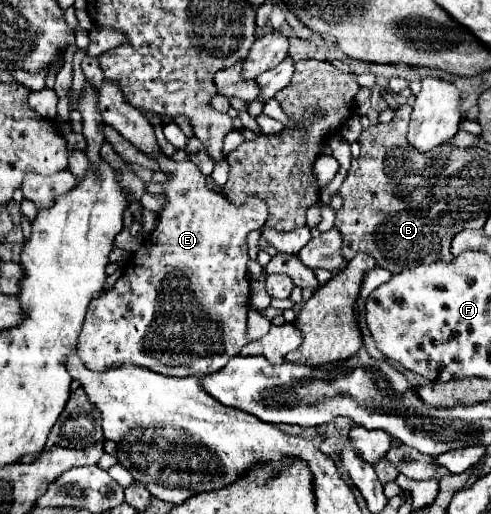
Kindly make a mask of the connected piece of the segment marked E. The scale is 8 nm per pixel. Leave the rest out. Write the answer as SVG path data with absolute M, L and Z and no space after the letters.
M103 81L101 89L99 89L99 113L103 117L103 123L105 125L111 125L119 135L123 135L131 145L135 145L141 153L145 153L147 157L155 159L159 163L159 169L163 173L169 175L167 181L163 181L163 197L165 197L165 205L161 207L161 211L157 213L159 215L159 223L157 223L157 229L149 235L147 239L147 245L141 245L135 253L133 253L133 261L129 261L123 269L123 275L117 279L115 287L107 293L101 293L99 297L95 297L91 303L89 303L89 309L87 309L87 315L85 315L85 323L83 323L83 331L79 335L79 341L77 341L77 355L87 363L89 369L95 369L95 371L103 371L103 369L109 369L121 361L133 361L135 365L141 365L141 367L147 367L155 373L161 373L161 375L171 375L171 377L201 377L201 375L209 375L209 373L215 373L219 369L223 369L223 365L227 365L227 361L235 355L239 355L239 349L249 343L247 341L247 311L249 311L249 279L247 279L247 261L249 261L249 255L247 255L247 235L249 231L253 229L261 229L265 219L267 219L267 205L257 199L257 197L249 197L245 205L241 207L235 207L231 201L227 201L223 195L215 193L213 189L207 187L207 181L205 181L205 175L199 171L199 167L193 163L193 161L173 161L169 159L167 155L163 155L163 151L159 149L157 145L157 139L153 135L153 127L151 123L147 121L147 117L143 117L143 113L139 109L135 109L133 105L129 105L125 99L123 99L123 93L119 91L119 87L115 87L115 83L111 81Z

